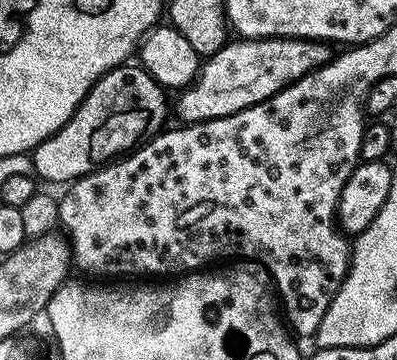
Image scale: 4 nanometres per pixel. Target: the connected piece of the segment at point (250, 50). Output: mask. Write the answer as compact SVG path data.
M268 37L266 39L235 39L221 47L202 62L199 76L178 94L180 122L194 123L197 121L212 121L218 117L228 117L237 111L245 111L262 101L268 101L277 95L286 85L292 85L307 73L320 69L333 56L330 44L322 41L304 41L302 39L284 39Z

